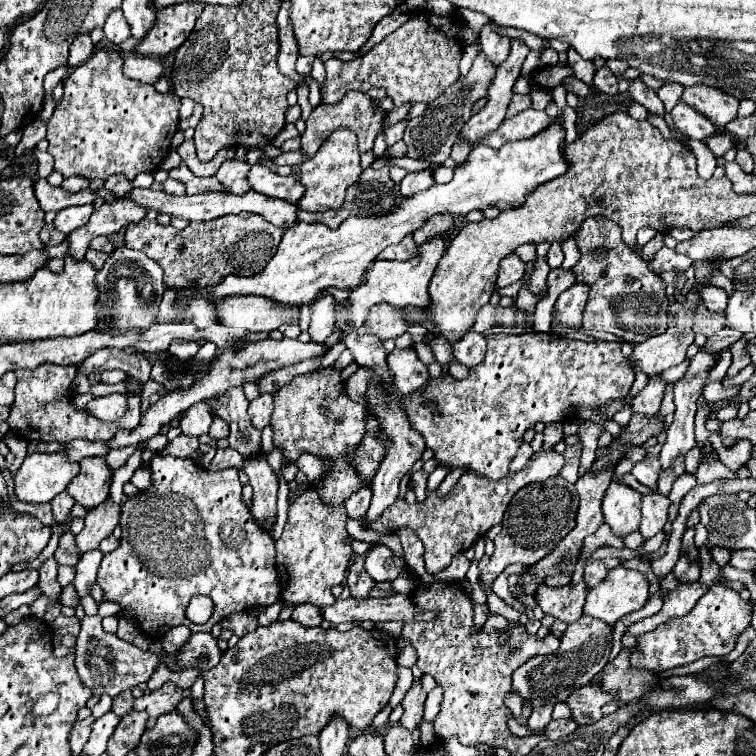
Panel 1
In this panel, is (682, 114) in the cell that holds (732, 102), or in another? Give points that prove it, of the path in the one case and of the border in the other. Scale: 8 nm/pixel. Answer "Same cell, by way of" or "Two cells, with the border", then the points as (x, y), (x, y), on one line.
Two cells, with the border (681, 101), (696, 108), (703, 116), (711, 120), (719, 130)

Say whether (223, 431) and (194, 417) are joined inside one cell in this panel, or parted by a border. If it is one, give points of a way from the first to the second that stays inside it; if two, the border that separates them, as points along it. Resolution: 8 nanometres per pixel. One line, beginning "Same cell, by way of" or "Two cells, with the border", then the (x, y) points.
Two cells, with the border (208, 434), (211, 424), (213, 423), (213, 417)

